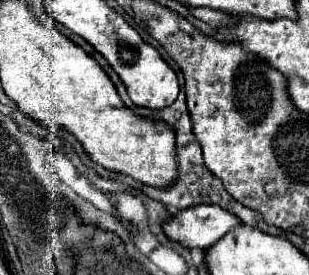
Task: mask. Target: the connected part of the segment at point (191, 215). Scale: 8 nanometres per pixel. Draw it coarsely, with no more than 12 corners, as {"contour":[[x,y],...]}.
{"contour":[[199,204],[163,220],[169,240],[209,248],[239,218]]}

